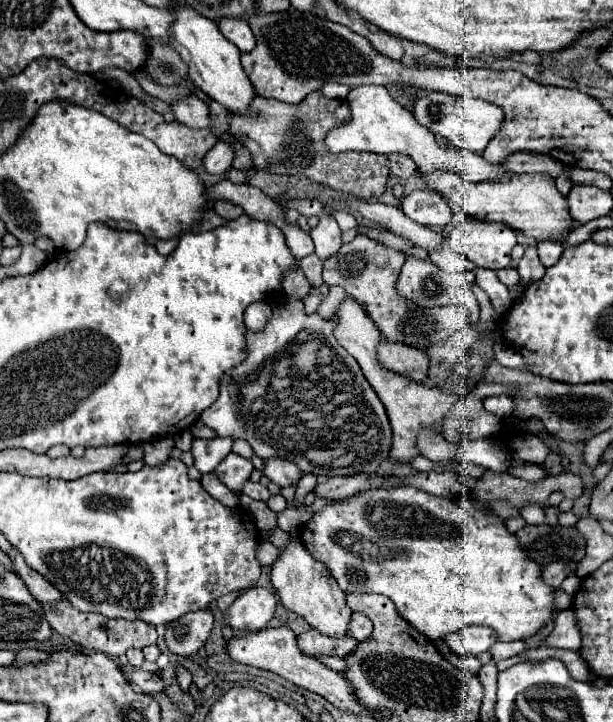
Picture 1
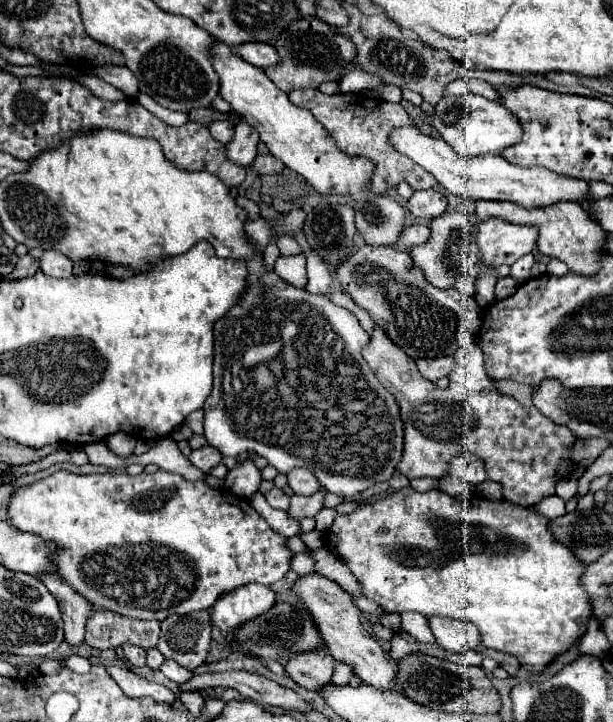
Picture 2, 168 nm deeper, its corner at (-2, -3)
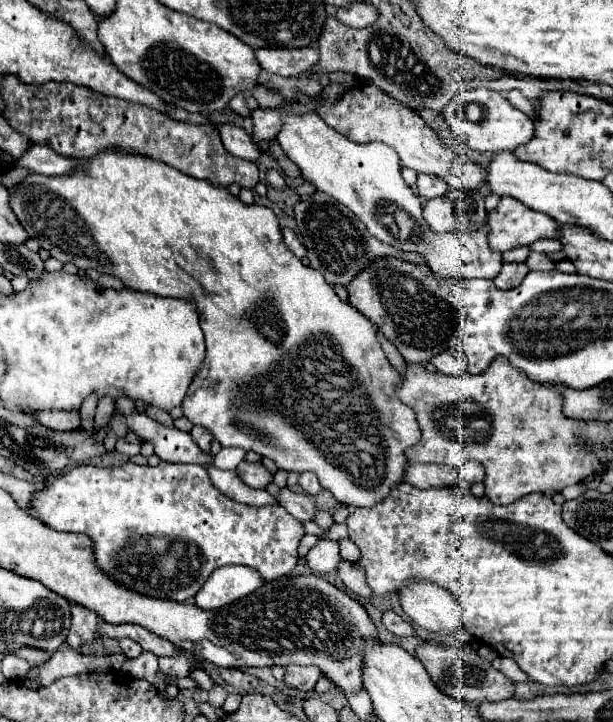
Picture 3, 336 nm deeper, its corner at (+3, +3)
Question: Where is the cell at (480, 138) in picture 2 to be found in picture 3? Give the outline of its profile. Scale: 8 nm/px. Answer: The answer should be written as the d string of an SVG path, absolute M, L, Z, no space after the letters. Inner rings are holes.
M484 87L470 89L470 91L462 91L456 97L452 97L448 101L448 105L444 107L442 117L444 117L444 121L450 127L450 131L456 137L460 137L470 149L480 151L480 153L484 153L484 151L494 153L494 151L500 151L500 149L512 151L514 147L518 147L522 143L528 143L532 139L532 135L534 135L532 119L528 115L524 115L522 111L518 111L516 107L512 107L502 93L496 93L496 91L490 91L490 89L484 89ZM466 103L476 103L480 107L480 111L482 111L482 119L480 121L472 123L472 121L468 121L464 117L462 107Z

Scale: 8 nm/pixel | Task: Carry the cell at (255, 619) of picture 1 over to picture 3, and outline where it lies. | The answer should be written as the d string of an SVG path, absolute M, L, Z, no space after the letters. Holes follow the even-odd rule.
M246 565L220 567L220 571L214 571L208 583L204 583L200 595L196 595L196 605L204 611L220 609L250 595L264 583L266 581L262 579L262 575L256 573L252 567Z

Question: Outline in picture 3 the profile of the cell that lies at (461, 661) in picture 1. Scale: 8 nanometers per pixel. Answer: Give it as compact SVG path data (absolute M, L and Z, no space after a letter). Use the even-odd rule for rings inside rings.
M340 561L338 577L344 581L344 585L346 585L354 595L364 597L366 601L374 601L372 591L370 591L368 585L364 583L364 573L360 571L360 567L356 567L356 563L352 563L352 561Z

